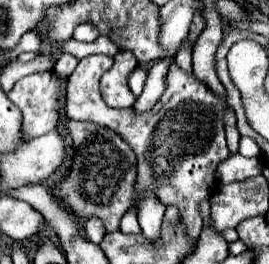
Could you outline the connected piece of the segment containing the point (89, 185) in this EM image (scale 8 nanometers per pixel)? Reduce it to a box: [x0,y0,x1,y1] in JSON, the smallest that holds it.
[55,120,137,232]

